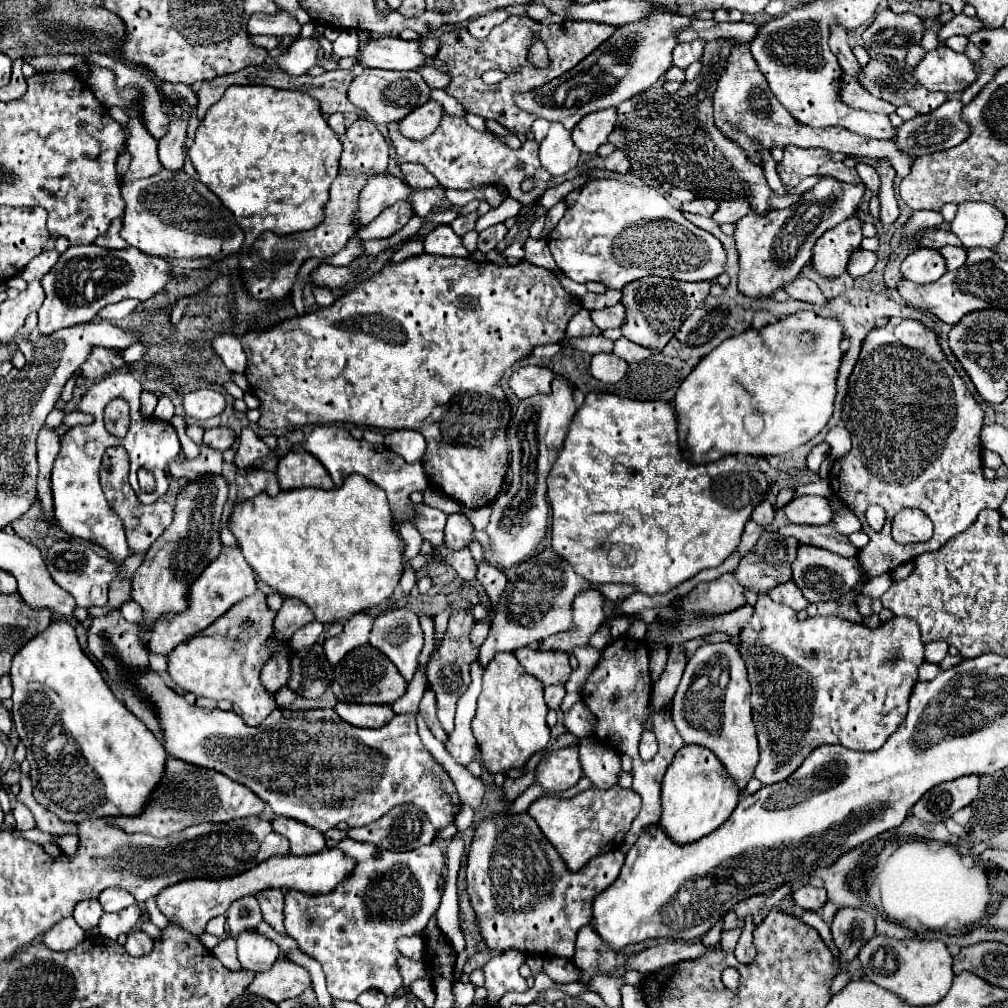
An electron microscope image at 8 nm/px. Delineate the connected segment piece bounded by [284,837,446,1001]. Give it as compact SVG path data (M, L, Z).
M346 837L338 841L334 847L356 861L354 871L334 891L324 895L288 891L284 905L286 935L298 943L300 951L304 951L308 957L316 959L322 965L332 998L355 1001L360 993L368 989L378 989L386 997L394 997L396 991L402 987L402 975L396 965L400 957L396 941L408 935L422 935L428 921L438 911L442 897L438 883L446 869L446 855L436 843L422 845L414 851L396 853L380 849L372 843L360 843Z

